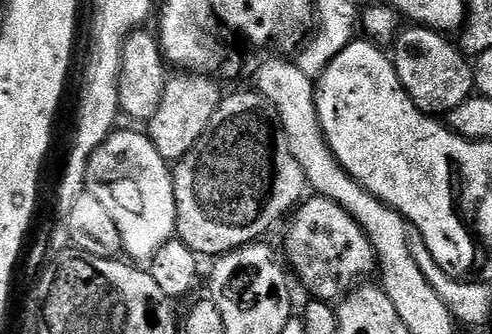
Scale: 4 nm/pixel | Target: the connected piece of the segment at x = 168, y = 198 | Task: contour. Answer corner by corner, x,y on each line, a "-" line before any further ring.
121,129
111,131
110,136
90,154
84,187
88,194
100,200
104,209
108,209
112,221
116,221
122,251
130,254
127,256
131,260
149,261
160,245
175,238
178,218
172,167
160,153
156,153
156,145
152,145
149,134

